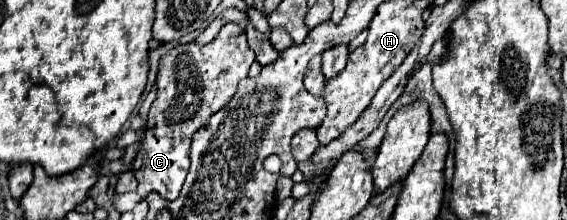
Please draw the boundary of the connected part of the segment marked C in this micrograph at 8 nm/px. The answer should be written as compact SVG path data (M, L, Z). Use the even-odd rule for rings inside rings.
M225 24L213 42L199 46L197 42L177 44L159 60L157 98L151 104L147 128L137 158L133 162L135 178L139 182L137 194L145 198L149 192L159 192L167 200L175 200L181 192L183 180L189 172L189 142L191 136L219 112L235 94L241 78L247 78L249 66L255 62L253 50L247 46L245 30L237 24ZM187 56L197 68L197 74L187 74Z

